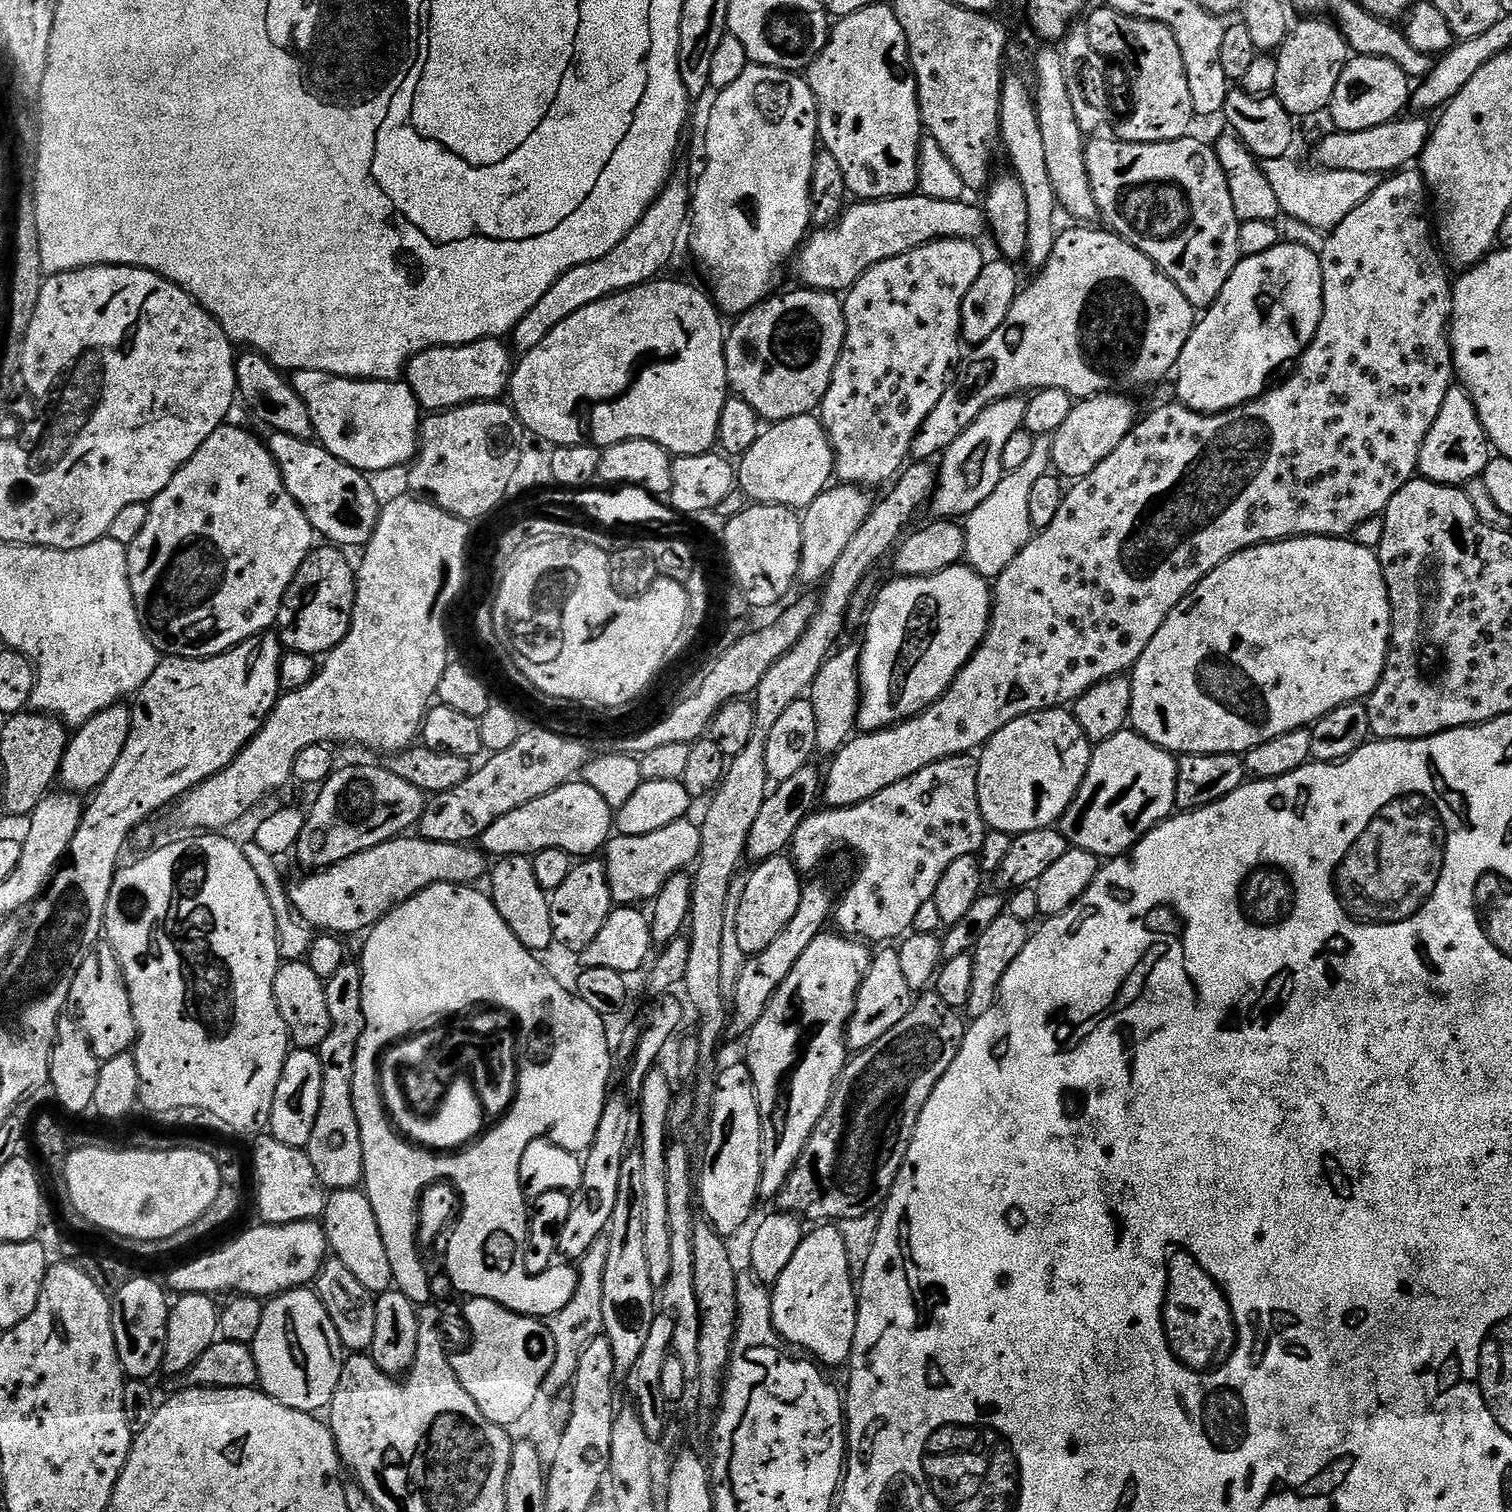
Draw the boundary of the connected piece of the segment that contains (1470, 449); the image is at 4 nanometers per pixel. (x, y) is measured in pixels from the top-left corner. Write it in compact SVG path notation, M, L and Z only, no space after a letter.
M1453 386L1446 394L1446 402L1442 402L1442 410L1438 410L1438 418L1434 418L1434 426L1430 426L1430 434L1426 434L1426 442L1422 442L1420 451L1419 475L1426 480L1439 484L1467 485L1468 481L1483 477L1490 459L1488 435L1478 418L1478 410L1463 386Z

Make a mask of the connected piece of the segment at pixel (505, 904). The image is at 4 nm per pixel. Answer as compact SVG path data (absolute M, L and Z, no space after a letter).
M502 856L491 865L490 895L498 914L510 926L514 938L533 954L541 954L554 944L554 926L550 922L550 896L538 884L534 866L527 856Z

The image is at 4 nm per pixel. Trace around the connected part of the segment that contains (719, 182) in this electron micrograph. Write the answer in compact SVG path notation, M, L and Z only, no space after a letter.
M748 63L746 70L742 70L742 74L738 74L738 79L730 86L719 89L715 93L716 101L712 104L712 109L708 112L708 129L704 132L704 169L700 172L700 181L694 184L694 191L692 194L692 206L690 209L690 232L692 228L692 252L696 255L696 260L702 267L708 271L708 280L712 283L710 287L711 295L714 297L714 303L721 313L728 314L728 312L736 312L735 314L743 314L749 312L756 304L761 304L763 300L767 300L769 296L773 295L781 287L780 279L784 276L784 263L791 261L796 253L800 251L800 245L804 243L806 237L809 235L810 229L813 227L814 221L812 218L812 179L814 178L814 162L816 161L816 153L818 151L818 137L820 135L820 127L818 126L818 106L814 94L810 90L807 79L803 75L795 72L787 72L786 70L778 70L770 66L762 66L761 64Z

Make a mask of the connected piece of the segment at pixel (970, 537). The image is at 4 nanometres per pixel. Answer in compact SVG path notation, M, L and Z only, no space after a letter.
M1037 436L1032 444L1030 458L1000 479L998 490L994 490L994 494L990 494L990 498L986 498L986 502L982 502L982 506L978 506L978 510L971 512L963 521L966 563L982 577L1000 576L1034 535L1030 522L1030 489L1038 478L1049 475L1052 468L1052 438Z

